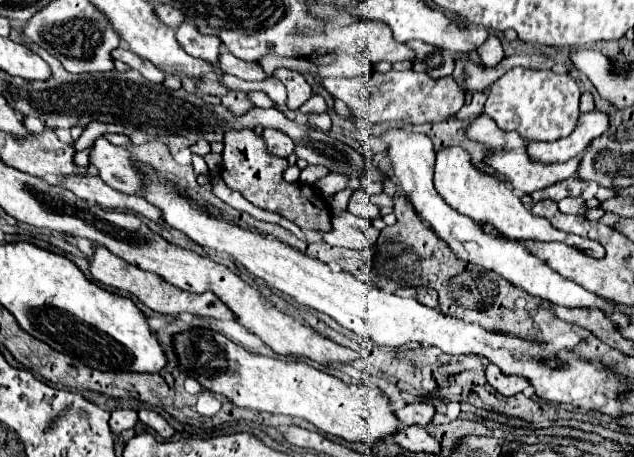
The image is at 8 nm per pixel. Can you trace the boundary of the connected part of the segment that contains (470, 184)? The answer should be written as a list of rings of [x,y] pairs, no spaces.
[[[449,146],[437,152],[437,160],[435,160],[435,190],[441,194],[441,198],[455,208],[457,212],[469,216],[475,222],[489,222],[493,224],[501,234],[515,238],[515,240],[541,240],[541,242],[551,242],[551,240],[559,240],[565,242],[567,246],[573,246],[593,258],[601,258],[605,254],[603,246],[595,240],[583,238],[583,236],[575,236],[575,234],[567,234],[561,232],[557,228],[551,226],[549,220],[545,218],[535,218],[519,200],[519,196],[513,194],[513,190],[507,188],[507,184],[497,176],[497,174],[487,174],[481,172],[473,166],[469,152],[465,152],[459,146]]]

